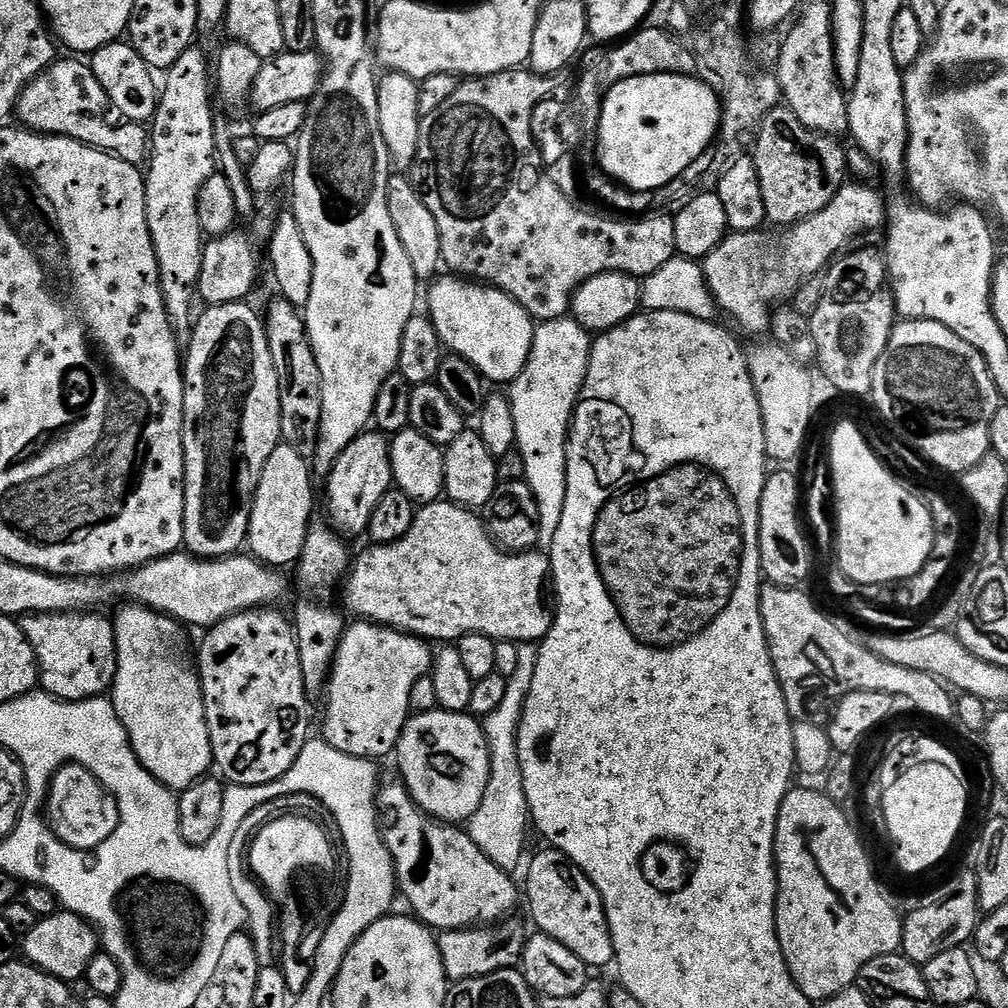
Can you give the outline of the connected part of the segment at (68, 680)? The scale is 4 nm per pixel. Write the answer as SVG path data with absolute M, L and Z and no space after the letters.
M91 611L74 612L37 612L30 616L19 617L22 634L30 642L38 665L38 684L47 695L57 700L90 700L94 696L104 696L116 679L116 629L113 621L104 614Z

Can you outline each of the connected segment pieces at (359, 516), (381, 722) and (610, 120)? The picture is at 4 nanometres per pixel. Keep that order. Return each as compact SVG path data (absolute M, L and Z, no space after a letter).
M365 430L360 433L358 438L354 438L354 442L350 442L350 446L346 446L346 450L342 450L342 454L332 464L331 471L326 474L326 480L328 480L328 485L324 488L324 504L328 507L326 520L332 529L339 532L341 536L345 538L351 538L351 536L363 537L370 526L374 506L378 506L378 502L382 502L385 494L393 491L391 449L392 445L385 433L379 430Z
M352 622L344 629L336 659L332 661L332 674L328 677L324 700L324 732L322 738L339 752L365 758L391 757L410 715L410 690L418 678L432 670L433 649L429 641L409 636L397 628L386 628L371 622Z
M650 74L626 78L604 96L594 131L599 171L633 192L652 192L674 182L699 155L712 145L720 131L722 100L711 83L703 84L695 75Z

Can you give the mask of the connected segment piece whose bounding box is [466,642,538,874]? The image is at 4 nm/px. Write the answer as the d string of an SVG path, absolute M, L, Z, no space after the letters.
M532 642L520 644L518 650L518 671L508 680L506 694L494 710L494 714L483 717L484 733L490 750L490 782L486 782L486 794L482 806L467 821L466 831L474 843L494 866L503 872L516 874L525 863L524 847L528 844L530 832L530 813L526 802L526 786L522 778L522 766L518 762L518 730L524 713L526 694L530 694L530 682L534 682L537 645Z

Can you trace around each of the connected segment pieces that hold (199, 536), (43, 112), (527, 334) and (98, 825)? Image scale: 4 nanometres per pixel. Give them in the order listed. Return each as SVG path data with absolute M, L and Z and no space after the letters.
M241 302L238 304L218 304L215 306L205 307L204 313L199 313L198 319L195 321L192 334L186 344L186 355L182 360L182 371L184 374L184 542L183 547L187 549L191 555L198 556L202 560L221 560L223 556L235 556L245 547L248 538L248 527L250 526L250 514L252 513L252 500L256 497L256 487L260 481L262 474L262 466L266 466L266 458L270 458L270 454L274 454L274 450L280 443L280 387L278 386L278 370L274 368L274 361L271 358L270 346L267 345L267 330L265 321L262 319L261 313L256 313L251 308L251 303Z
M57 59L47 70L27 84L20 101L16 103L15 115L20 116L19 123L32 132L42 132L45 136L65 136L88 144L103 152L122 158L137 166L145 163L150 152L150 132L144 124L119 122L111 124L107 120L110 105L106 90L94 78L91 67L83 59Z
M455 274L441 275L433 279L427 288L426 315L432 321L434 330L438 330L441 345L451 355L461 356L470 362L470 366L480 371L485 381L511 385L518 374L522 374L530 358L536 329L530 313L500 288Z
M66 764L56 772L48 789L44 812L55 835L80 851L95 851L110 838L120 821L116 799L80 764Z

